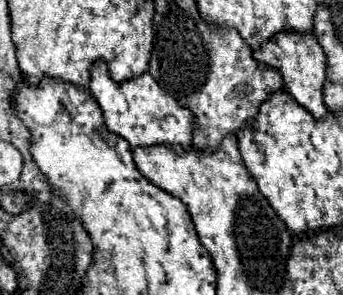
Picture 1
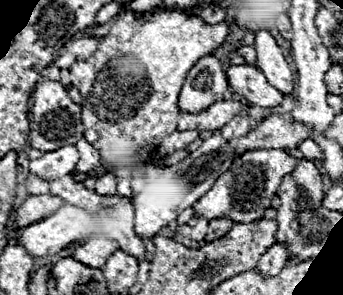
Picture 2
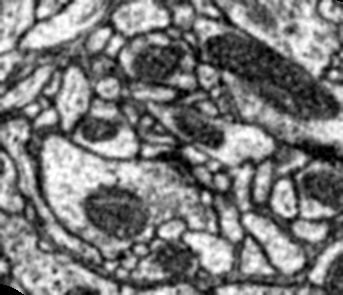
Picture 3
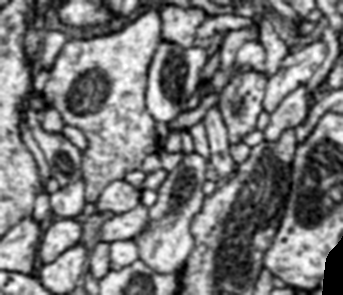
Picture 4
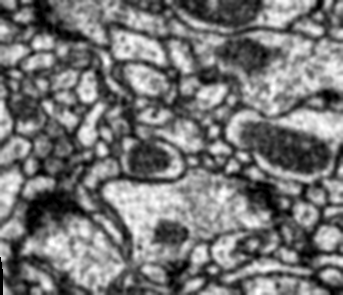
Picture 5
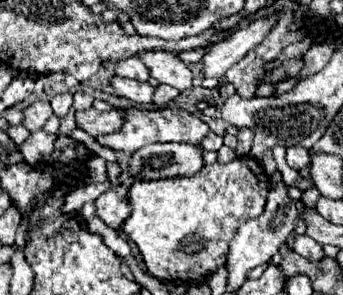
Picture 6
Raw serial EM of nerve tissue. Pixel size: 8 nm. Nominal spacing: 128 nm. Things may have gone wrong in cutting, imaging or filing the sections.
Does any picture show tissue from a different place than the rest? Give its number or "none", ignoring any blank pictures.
1

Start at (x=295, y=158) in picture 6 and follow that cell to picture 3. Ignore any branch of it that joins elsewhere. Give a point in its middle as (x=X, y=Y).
(x=313, y=232)

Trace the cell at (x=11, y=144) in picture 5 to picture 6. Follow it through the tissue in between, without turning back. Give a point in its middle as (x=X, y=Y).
(x=7, y=225)

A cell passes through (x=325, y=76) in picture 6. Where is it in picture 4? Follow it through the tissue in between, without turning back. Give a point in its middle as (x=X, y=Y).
(x=165, y=245)

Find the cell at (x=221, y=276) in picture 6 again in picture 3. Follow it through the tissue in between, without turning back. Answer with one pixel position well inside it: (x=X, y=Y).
(x=173, y=230)

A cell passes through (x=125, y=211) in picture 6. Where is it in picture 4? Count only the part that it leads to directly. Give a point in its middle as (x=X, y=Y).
(x=181, y=25)

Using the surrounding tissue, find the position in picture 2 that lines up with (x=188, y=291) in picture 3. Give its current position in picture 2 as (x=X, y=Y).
(x=20, y=132)

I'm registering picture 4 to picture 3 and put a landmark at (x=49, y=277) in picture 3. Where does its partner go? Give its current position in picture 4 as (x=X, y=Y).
(x=17, y=34)

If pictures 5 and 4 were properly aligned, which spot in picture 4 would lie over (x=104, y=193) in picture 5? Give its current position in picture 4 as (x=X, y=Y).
(x=147, y=31)

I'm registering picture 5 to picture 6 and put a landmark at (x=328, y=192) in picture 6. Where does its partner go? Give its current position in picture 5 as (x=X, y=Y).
(x=331, y=224)

